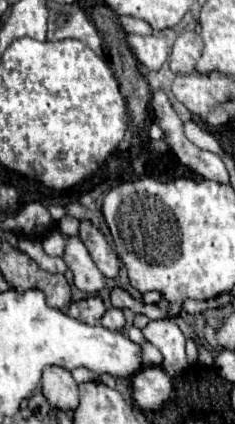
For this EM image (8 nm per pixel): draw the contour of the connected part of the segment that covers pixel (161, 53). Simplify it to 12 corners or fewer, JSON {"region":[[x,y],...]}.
{"region":[[127,35],[137,61],[161,69],[169,45],[159,35]]}

